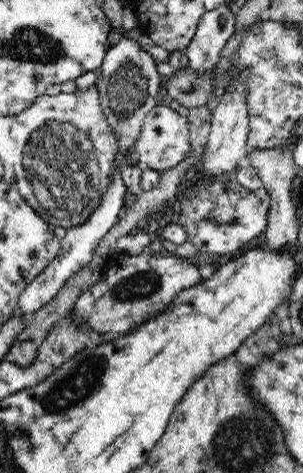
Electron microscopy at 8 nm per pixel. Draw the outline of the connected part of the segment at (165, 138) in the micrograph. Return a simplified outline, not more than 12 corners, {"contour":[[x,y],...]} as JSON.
{"contour":[[167,100],[133,149],[143,171],[165,172],[191,151],[191,119]]}

